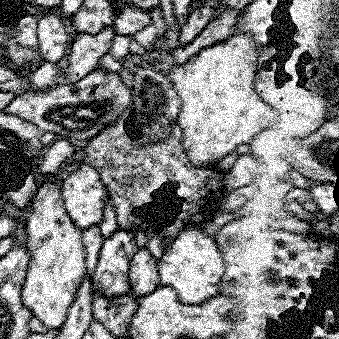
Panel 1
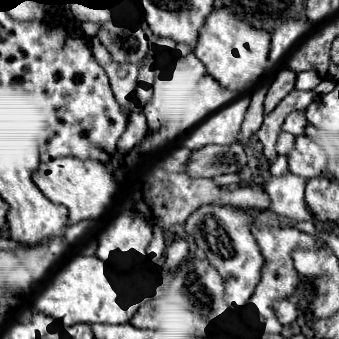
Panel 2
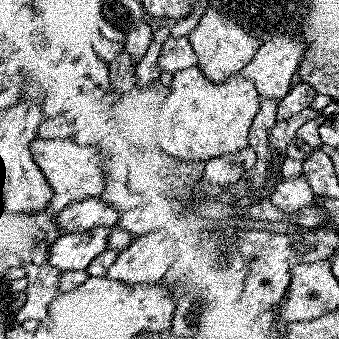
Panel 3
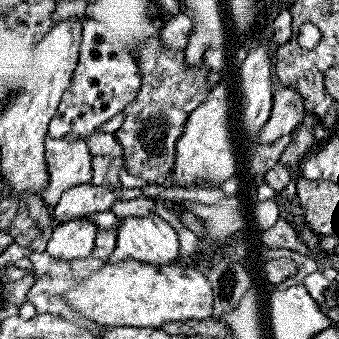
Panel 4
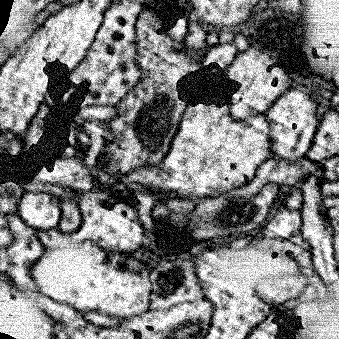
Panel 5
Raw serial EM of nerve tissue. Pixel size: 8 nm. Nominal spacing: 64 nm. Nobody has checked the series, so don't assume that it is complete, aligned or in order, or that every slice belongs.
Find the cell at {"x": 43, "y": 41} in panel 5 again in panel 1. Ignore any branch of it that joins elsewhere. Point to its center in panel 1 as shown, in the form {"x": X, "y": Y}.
{"x": 157, "y": 323}

